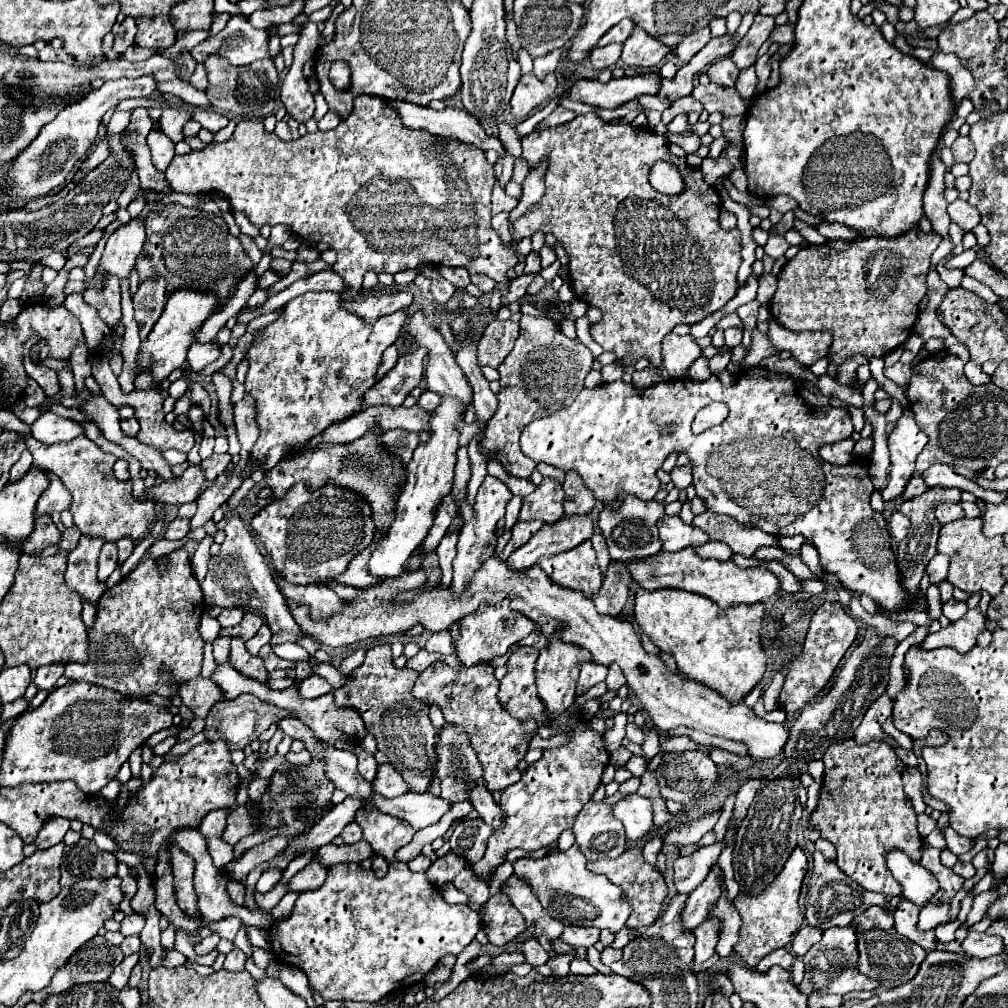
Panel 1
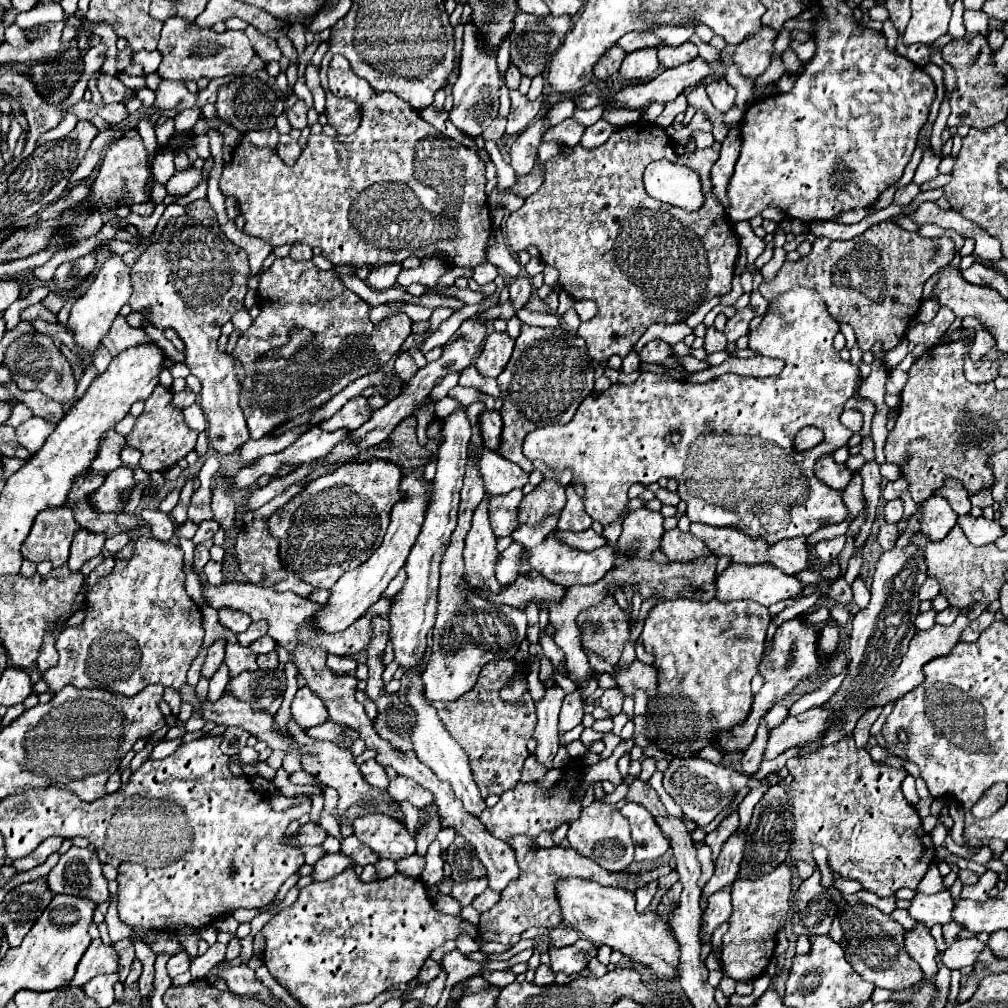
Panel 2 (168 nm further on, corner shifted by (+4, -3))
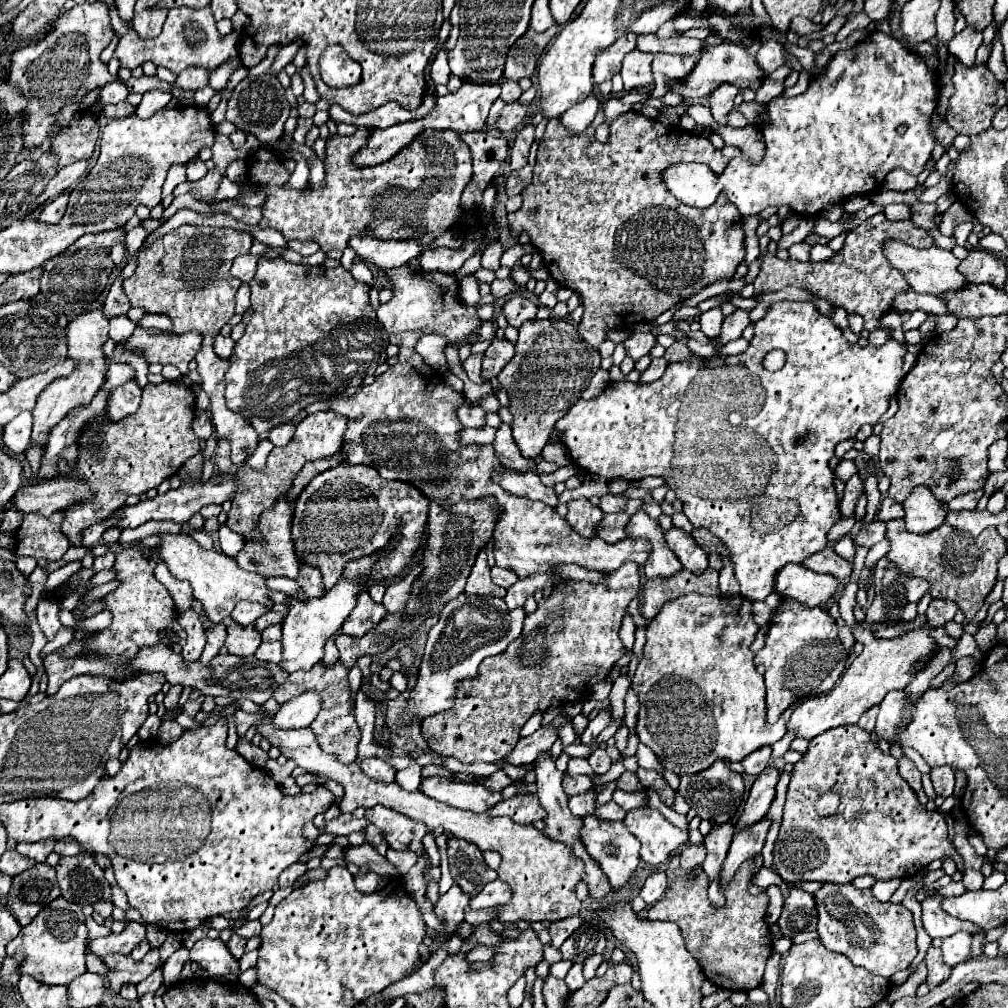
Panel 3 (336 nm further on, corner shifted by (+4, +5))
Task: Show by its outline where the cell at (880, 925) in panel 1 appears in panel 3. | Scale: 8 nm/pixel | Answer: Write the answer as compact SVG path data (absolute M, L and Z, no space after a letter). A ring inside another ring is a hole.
M825 883L817 893L815 893L817 909L819 909L819 937L823 945L829 951L843 953L853 965L865 967L873 975L881 977L891 977L897 971L903 971L909 967L909 963L917 957L917 945L915 945L915 925L913 925L913 913L905 909L903 905L893 905L893 903L881 903L871 895L871 889L855 889L853 885L835 885L835 883Z

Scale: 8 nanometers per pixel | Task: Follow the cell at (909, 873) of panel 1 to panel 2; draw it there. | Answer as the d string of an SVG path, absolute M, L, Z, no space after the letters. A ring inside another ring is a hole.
M941 891L935 895L917 893L915 899L911 899L909 907L909 915L925 923L929 929L933 925L947 925L951 921L951 911L953 911L953 897L949 891Z

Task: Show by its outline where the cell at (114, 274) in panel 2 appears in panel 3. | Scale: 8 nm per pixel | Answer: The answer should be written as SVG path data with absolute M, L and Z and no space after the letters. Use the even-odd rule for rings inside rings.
M97 307L97 309L91 309L87 313L81 313L81 315L73 317L69 321L69 325L65 327L65 335L67 335L67 347L69 347L67 359L75 361L77 369L73 369L73 373L69 377L59 377L57 381L49 383L49 387L45 387L45 391L37 399L37 405L33 409L33 419L35 421L33 421L31 441L41 443L41 447L45 445L51 427L55 427L73 407L89 403L93 399L93 395L97 393L97 389L105 381L107 359L105 359L105 353L103 353L103 345L109 339L109 319L105 317L103 307Z

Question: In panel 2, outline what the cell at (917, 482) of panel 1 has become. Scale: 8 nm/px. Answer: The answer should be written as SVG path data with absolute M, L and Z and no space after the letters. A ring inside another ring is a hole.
M893 499L893 501L887 501L885 505L885 511L883 511L883 517L887 523L897 523L903 515L903 501L901 499Z

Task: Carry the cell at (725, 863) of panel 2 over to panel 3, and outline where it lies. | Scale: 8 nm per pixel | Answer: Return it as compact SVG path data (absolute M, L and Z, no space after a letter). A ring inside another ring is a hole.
M767 767L757 781L753 783L749 797L745 801L745 807L739 815L739 821L735 823L735 831L743 829L745 825L755 825L757 821L761 821L761 817L765 817L773 797L775 797L775 785L779 781L779 771L773 767Z

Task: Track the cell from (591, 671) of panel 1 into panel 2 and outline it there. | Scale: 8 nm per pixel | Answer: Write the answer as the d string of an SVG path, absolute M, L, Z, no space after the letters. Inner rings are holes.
M577 689L575 693L567 695L563 701L559 715L559 735L577 727L581 723L581 717L583 717L583 701L581 701L581 691Z

